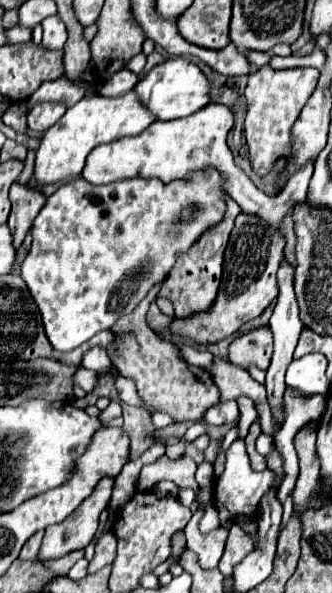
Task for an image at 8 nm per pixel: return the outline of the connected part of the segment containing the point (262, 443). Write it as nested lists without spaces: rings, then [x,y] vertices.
[[[261,433],[256,440],[256,450],[263,456],[266,456],[274,448],[272,436]]]

